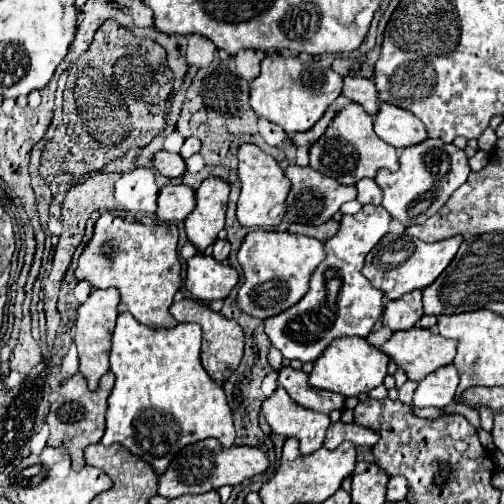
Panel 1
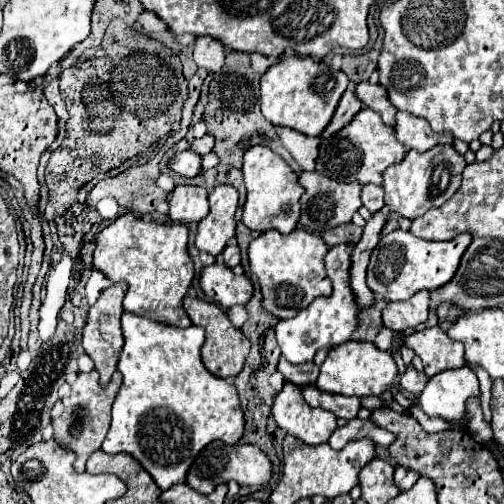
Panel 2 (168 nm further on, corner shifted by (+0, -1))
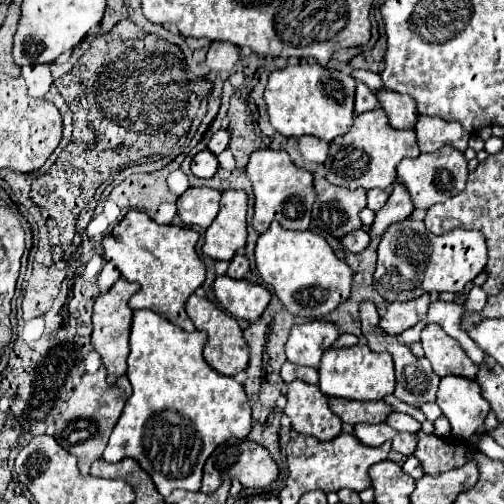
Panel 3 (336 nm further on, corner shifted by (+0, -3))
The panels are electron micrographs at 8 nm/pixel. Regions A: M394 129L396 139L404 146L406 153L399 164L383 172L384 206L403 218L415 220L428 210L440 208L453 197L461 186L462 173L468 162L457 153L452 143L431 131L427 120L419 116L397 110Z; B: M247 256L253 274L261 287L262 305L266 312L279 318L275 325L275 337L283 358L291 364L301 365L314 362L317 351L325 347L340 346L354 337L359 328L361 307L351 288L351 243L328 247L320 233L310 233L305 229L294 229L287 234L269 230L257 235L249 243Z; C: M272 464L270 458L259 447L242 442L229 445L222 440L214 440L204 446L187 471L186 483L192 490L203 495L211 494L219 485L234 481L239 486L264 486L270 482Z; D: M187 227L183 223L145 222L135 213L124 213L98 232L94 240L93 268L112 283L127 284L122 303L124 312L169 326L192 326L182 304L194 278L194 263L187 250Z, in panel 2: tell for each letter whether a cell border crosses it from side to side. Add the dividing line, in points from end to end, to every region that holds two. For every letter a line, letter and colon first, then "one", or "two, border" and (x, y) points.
A: two, border (444, 141), (436, 143), (424, 151), (411, 148), (406, 151)
B: two, border (329, 247), (322, 262), (331, 282), (330, 293), (318, 295), (293, 317), (280, 319)
C: one
D: one

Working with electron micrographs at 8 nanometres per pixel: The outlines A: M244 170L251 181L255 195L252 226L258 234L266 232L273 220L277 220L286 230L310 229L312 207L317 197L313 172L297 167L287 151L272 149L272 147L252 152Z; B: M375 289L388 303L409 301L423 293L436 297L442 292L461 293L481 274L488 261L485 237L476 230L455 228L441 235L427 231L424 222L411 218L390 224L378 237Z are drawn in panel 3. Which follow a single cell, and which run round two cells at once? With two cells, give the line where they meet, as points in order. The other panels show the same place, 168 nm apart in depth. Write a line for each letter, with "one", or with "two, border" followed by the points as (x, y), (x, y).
A: one
B: one

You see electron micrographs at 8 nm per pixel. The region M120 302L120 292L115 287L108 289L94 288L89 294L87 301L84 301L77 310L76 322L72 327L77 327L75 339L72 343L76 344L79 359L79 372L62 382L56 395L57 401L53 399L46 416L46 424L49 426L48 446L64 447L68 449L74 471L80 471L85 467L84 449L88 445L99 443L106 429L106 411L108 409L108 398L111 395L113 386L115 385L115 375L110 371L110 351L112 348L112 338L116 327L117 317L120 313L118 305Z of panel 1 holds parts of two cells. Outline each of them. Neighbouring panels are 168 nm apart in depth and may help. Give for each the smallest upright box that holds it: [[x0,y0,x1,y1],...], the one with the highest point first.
[[72,288,120,391],[46,371,115,471]]

